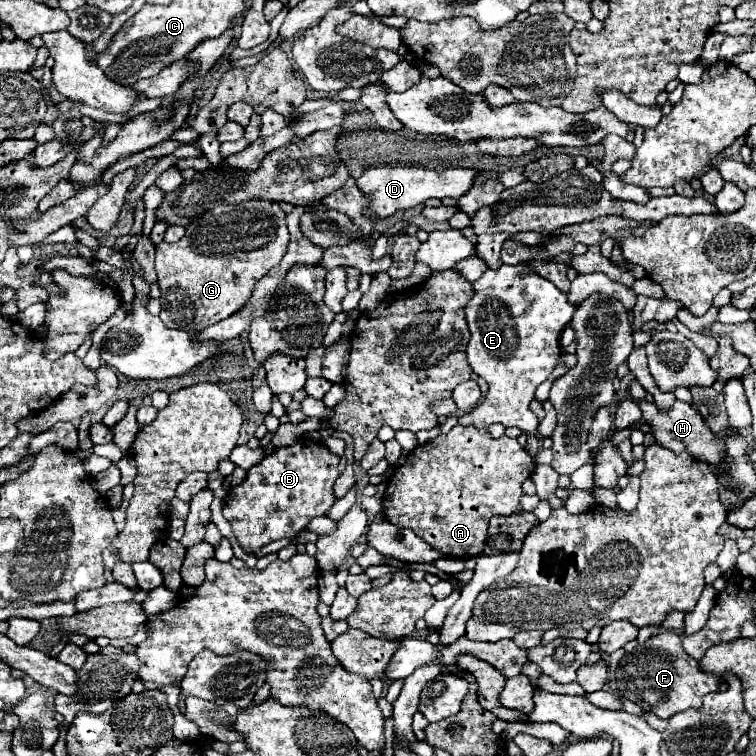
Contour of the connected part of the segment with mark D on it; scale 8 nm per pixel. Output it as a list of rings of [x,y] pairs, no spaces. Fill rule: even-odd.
[[[372,166],[366,168],[366,172],[356,180],[358,188],[366,194],[372,196],[370,202],[370,212],[374,216],[390,216],[396,210],[408,210],[408,208],[416,208],[420,204],[424,204],[428,198],[454,198],[458,200],[460,196],[464,196],[472,184],[474,178],[480,172],[476,168],[446,168],[444,172],[434,172],[434,170],[426,170],[426,168],[416,168],[416,166]]]

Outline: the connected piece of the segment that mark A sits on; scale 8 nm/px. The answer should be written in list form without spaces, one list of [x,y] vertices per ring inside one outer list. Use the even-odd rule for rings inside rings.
[[[454,426],[448,434],[416,446],[386,482],[384,518],[414,530],[448,558],[482,554],[492,516],[514,514],[520,508],[520,484],[534,472],[532,456],[516,438],[492,438],[488,430]]]

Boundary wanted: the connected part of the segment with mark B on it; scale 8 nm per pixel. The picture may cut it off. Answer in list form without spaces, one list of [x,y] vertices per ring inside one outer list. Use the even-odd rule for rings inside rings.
[[[300,438],[292,446],[266,454],[256,466],[252,466],[246,480],[230,488],[222,508],[242,550],[246,554],[256,554],[262,546],[274,540],[294,538],[298,532],[306,530],[312,518],[328,514],[338,500],[334,496],[338,462],[338,456],[334,456],[324,442]]]

